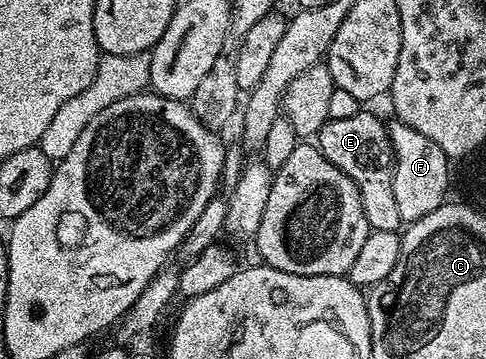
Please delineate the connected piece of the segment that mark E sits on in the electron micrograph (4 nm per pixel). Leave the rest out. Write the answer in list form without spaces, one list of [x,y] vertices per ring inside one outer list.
[[[367,108],[360,109],[357,116],[346,120],[327,119],[317,135],[320,152],[337,164],[357,184],[361,192],[361,204],[365,208],[365,220],[369,220],[372,230],[398,231],[401,226],[401,212],[397,212],[397,199],[393,196],[393,174],[395,172],[395,153],[391,151],[391,141],[387,135],[387,122],[377,115],[370,114]]]

